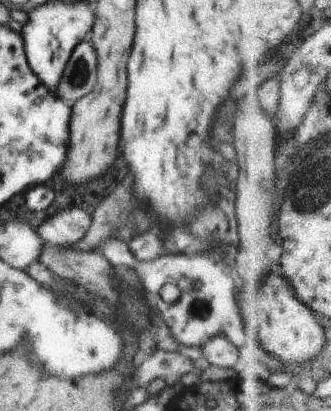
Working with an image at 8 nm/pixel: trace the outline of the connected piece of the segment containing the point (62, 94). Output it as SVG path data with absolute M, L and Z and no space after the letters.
M90 41L80 42L66 63L61 81L58 81L56 96L70 107L86 96L96 84L97 56Z

